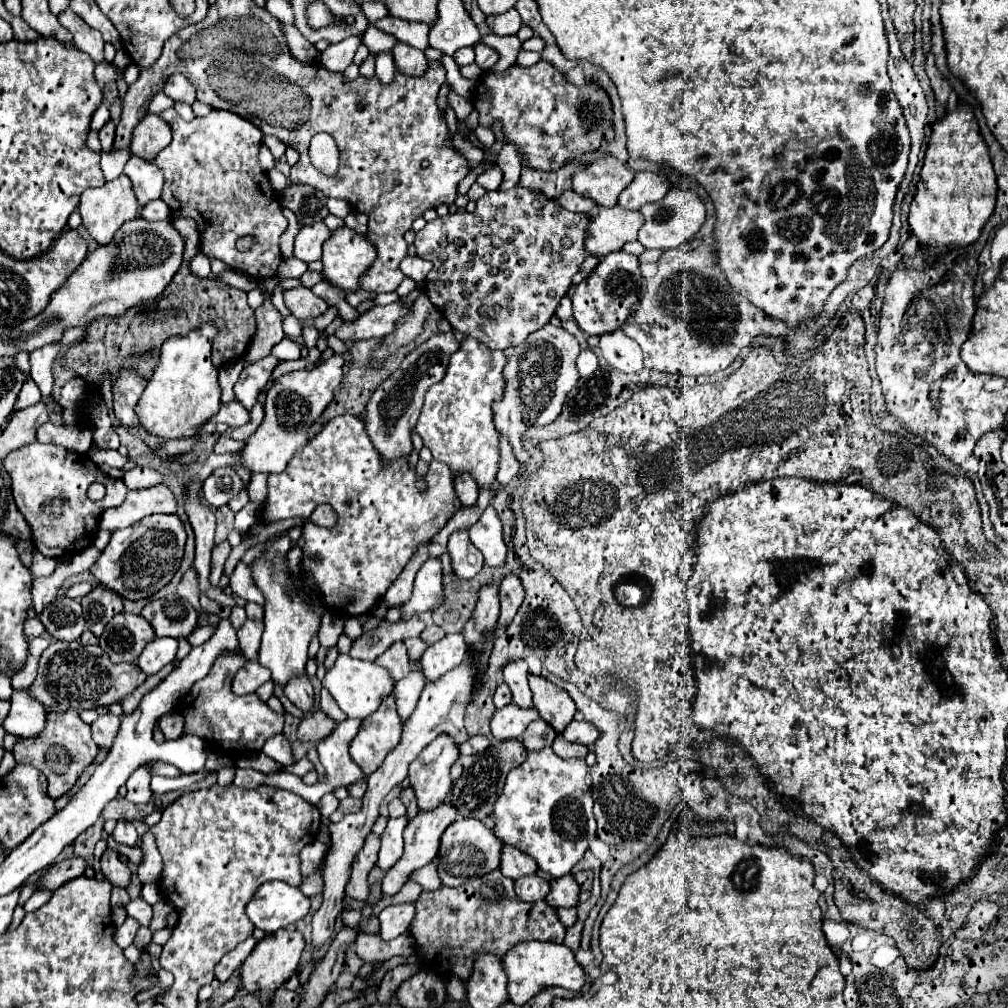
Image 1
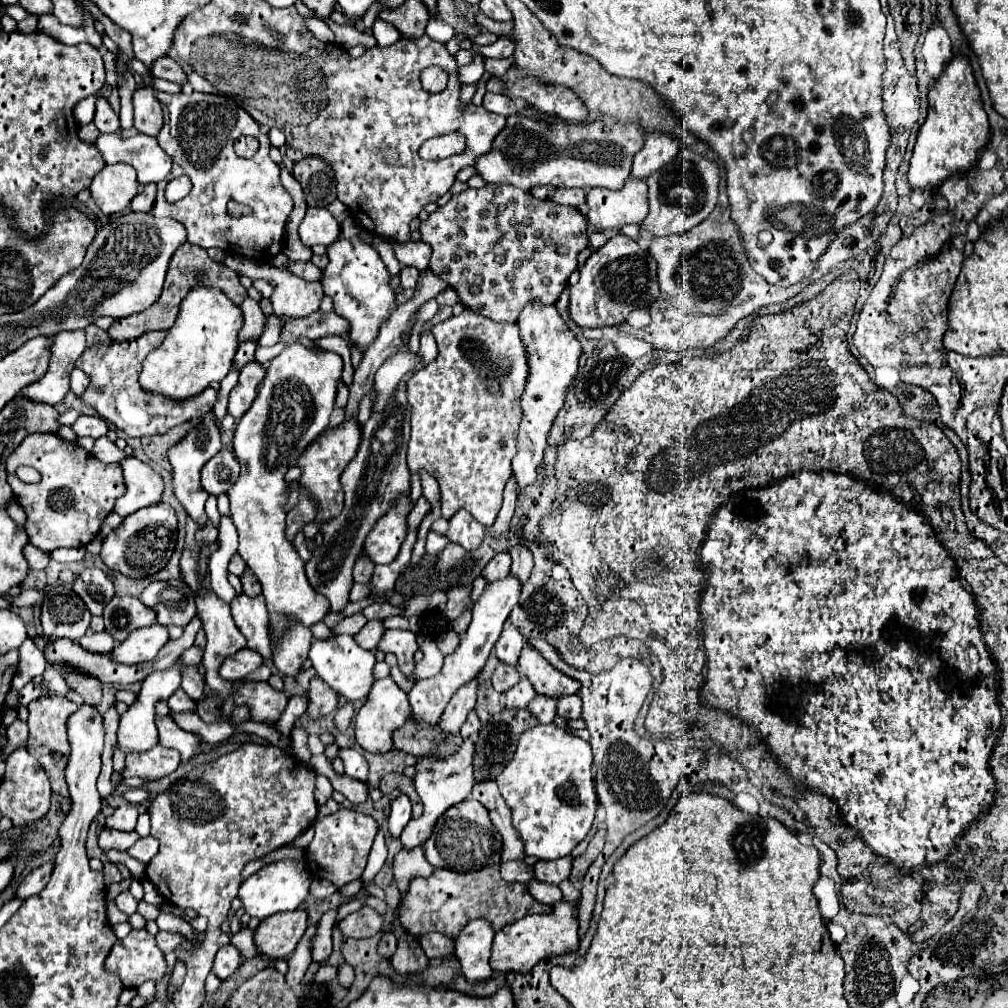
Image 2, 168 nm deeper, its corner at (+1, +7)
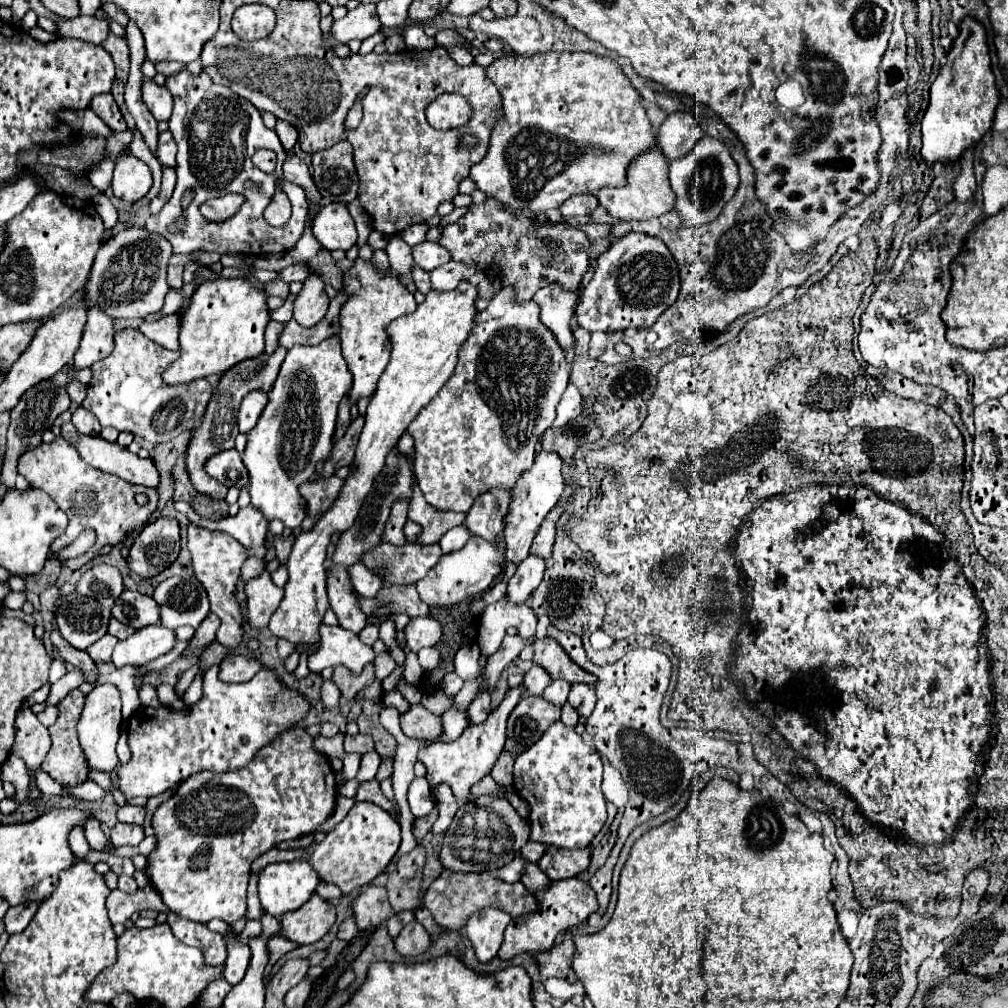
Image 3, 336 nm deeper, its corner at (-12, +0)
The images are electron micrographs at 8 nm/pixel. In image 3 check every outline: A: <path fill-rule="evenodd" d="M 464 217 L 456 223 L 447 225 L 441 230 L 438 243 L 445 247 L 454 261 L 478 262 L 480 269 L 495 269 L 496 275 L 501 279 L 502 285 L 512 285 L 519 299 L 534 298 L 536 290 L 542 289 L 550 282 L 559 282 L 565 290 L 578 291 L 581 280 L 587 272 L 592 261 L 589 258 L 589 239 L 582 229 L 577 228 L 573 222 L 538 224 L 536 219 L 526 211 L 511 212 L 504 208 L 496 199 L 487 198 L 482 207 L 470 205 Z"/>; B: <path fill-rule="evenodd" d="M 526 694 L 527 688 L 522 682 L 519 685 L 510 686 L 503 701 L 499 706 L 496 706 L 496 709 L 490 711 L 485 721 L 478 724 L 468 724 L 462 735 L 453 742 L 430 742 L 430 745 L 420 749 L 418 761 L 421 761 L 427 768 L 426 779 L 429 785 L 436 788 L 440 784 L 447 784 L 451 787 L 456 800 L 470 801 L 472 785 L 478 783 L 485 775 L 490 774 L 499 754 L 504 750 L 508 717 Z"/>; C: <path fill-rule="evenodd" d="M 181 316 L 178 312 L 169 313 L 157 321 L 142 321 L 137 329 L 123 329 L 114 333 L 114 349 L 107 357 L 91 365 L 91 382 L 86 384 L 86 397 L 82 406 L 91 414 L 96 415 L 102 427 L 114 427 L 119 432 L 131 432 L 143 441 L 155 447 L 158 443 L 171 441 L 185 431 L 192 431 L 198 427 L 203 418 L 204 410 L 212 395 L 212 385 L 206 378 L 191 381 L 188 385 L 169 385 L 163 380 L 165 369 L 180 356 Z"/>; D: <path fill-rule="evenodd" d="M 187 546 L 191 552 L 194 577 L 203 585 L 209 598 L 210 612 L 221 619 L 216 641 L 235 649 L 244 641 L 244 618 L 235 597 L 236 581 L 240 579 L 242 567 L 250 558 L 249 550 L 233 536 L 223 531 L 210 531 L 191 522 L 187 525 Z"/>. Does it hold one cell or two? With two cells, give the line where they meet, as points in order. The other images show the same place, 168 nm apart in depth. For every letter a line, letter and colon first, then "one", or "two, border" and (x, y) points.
A: one
B: one
C: two, border (137, 330), (140, 330), (166, 348), (179, 350)
D: one

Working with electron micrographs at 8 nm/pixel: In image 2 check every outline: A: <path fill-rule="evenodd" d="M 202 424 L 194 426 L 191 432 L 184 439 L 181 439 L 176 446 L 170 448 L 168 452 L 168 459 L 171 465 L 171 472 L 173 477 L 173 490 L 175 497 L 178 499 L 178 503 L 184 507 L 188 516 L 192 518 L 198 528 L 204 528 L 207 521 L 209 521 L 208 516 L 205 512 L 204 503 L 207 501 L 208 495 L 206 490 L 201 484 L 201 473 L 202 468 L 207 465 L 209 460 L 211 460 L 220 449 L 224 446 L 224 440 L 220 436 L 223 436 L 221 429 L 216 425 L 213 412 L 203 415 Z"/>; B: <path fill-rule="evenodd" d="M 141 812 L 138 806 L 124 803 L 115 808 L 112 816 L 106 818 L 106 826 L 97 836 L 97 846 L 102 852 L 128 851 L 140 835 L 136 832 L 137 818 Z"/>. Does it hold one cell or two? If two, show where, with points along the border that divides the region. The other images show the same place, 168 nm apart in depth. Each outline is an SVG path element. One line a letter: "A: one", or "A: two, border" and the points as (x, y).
A: one
B: two, border (105, 827), (121, 831), (134, 830)

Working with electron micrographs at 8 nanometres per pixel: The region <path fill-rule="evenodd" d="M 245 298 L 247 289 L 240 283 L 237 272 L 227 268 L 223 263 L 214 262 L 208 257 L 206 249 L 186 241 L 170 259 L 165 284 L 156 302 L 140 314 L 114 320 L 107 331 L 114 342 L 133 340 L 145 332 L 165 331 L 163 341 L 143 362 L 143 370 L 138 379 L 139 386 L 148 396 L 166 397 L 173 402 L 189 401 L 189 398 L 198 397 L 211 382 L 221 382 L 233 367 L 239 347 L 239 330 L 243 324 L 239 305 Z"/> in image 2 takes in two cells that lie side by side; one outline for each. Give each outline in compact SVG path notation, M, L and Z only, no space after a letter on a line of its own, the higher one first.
M186 241L185 244L179 246L174 257L170 259L169 269L160 297L156 299L152 306L149 306L147 310L143 310L140 314L133 314L133 316L114 320L114 323L107 330L110 338L112 338L111 340L114 342L125 342L126 340L138 338L145 332L170 329L178 317L182 300L186 299L187 293L190 293L193 288L199 286L217 288L236 305L242 304L247 298L247 289L240 283L237 272L227 268L223 263L214 262L208 257L206 249L199 248L199 246L190 243L190 241Z
M199 286L182 300L178 317L155 350L146 356L138 379L143 393L166 397L173 402L198 397L211 382L221 382L233 367L239 347L239 330L243 324L239 305L217 288Z

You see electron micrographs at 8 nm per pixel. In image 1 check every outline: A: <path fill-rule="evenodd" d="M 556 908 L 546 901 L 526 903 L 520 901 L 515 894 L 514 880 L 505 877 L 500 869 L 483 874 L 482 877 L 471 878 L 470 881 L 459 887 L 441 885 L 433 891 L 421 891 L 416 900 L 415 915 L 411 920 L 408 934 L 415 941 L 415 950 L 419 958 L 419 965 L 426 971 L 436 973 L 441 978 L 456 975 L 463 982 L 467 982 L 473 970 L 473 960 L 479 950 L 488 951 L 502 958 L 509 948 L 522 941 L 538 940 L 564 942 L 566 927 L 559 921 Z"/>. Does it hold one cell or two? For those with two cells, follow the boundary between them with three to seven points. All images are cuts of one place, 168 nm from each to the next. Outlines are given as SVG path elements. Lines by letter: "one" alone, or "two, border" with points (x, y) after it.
A: one

